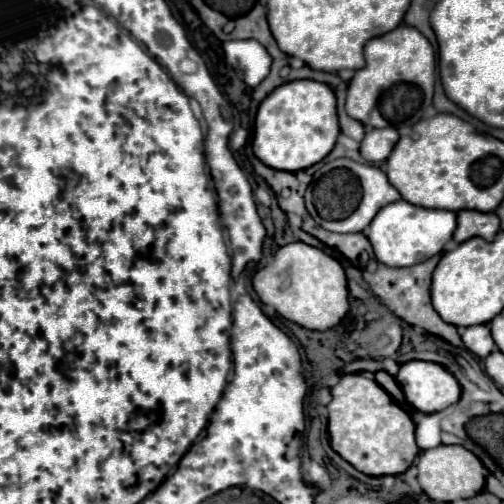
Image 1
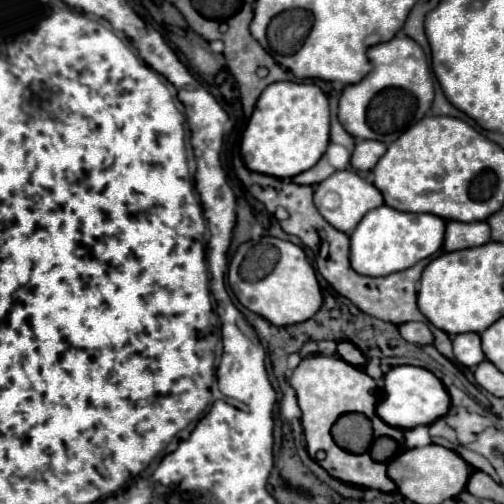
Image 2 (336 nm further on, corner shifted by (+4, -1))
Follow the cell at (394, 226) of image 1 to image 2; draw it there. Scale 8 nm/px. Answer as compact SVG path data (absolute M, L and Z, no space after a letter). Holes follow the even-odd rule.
M381 205L361 219L361 223L351 233L351 249L349 259L351 267L359 275L383 277L397 271L405 271L419 263L425 257L431 257L441 245L445 235L445 221L437 215L429 213L403 213Z

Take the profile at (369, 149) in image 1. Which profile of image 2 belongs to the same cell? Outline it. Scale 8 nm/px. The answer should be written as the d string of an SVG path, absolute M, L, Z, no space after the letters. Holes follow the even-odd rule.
M359 139L351 157L351 167L355 171L369 171L377 165L377 159L381 159L381 155L385 155L387 147L383 143L373 143L373 141L365 141Z

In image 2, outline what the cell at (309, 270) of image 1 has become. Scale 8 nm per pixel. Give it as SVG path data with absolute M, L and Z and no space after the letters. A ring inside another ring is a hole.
M263 237L261 243L253 245L249 251L251 253L243 257L231 259L227 273L229 287L243 307L265 317L277 327L307 321L319 311L323 303L321 289L315 277L315 269L307 261L307 255L301 247L277 237Z

